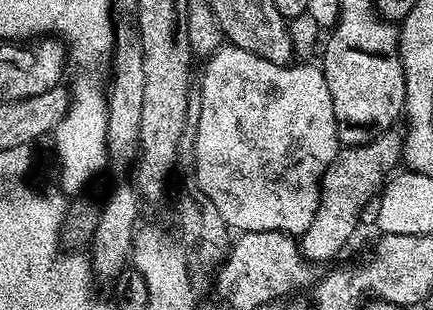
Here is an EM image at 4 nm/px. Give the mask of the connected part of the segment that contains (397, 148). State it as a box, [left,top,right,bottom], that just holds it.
[301,131,404,263]

